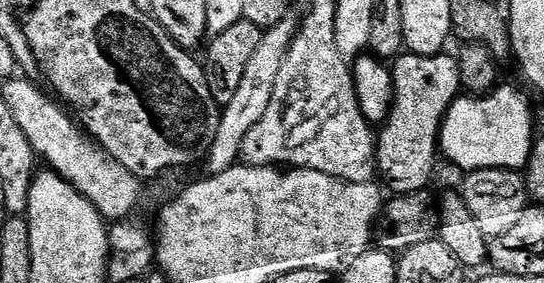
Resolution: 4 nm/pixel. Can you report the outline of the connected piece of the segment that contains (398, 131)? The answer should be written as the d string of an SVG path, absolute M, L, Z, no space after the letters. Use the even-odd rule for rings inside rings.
M406 51L393 58L390 111L377 130L374 150L377 172L390 184L391 194L431 188L434 164L438 157L440 161L440 138L446 112L464 89L459 58L448 54L443 51L436 55L416 55Z

